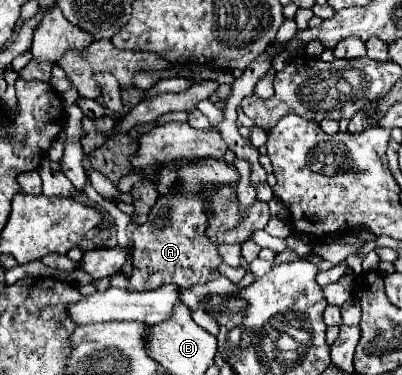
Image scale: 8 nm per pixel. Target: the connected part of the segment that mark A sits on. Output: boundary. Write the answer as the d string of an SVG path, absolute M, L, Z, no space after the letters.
M200 160L200 166L188 162L178 162L178 192L158 198L152 208L150 220L144 226L138 226L132 234L132 260L134 270L130 278L130 290L154 290L164 284L178 284L190 288L196 284L212 282L220 276L218 268L224 262L218 254L218 248L212 246L206 238L206 214L202 192L224 182L238 182L238 170L228 166L222 160Z

